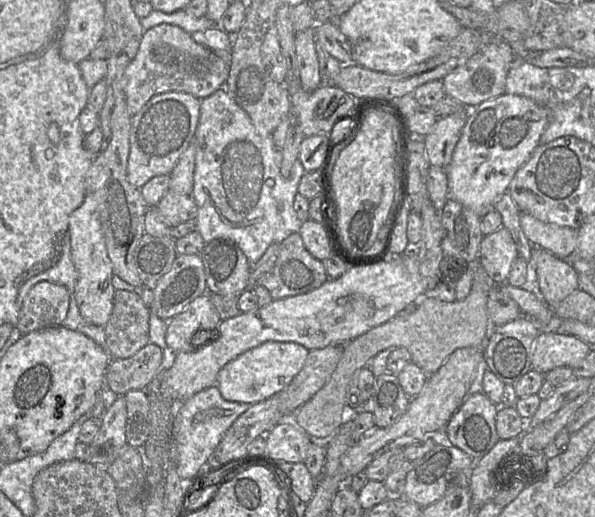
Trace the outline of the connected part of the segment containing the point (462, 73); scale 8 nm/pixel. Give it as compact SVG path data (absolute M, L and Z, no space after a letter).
M493 42L482 47L469 58L443 78L443 86L447 96L450 96L467 108L474 108L484 101L494 99L506 93L506 78L516 56L506 42Z

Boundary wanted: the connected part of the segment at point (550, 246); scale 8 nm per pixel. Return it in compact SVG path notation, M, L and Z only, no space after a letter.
M521 212L520 224L534 247L544 249L560 259L566 259L576 248L578 229L545 223Z

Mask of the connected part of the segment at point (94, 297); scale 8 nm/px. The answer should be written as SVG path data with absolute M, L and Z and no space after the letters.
M85 194L82 204L69 217L70 253L78 273L74 296L81 316L90 324L105 327L114 307L115 288L112 284L113 268L108 256L104 234L98 211L98 203L93 194Z

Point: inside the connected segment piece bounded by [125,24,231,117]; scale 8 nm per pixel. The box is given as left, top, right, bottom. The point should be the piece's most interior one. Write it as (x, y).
(168, 59)

